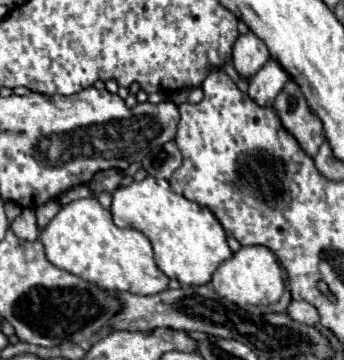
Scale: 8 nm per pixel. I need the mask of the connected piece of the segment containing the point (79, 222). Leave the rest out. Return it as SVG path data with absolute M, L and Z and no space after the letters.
M95 198L73 200L61 206L57 216L47 224L39 240L45 246L47 258L61 270L67 270L103 290L119 290L151 296L169 286L169 278L157 268L149 238L133 228L117 228L111 212L101 208Z

